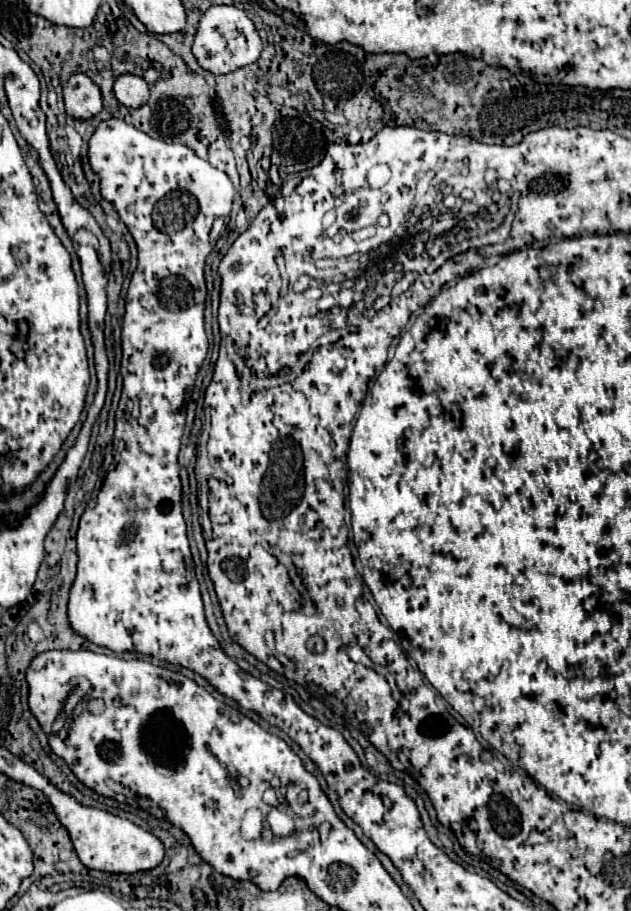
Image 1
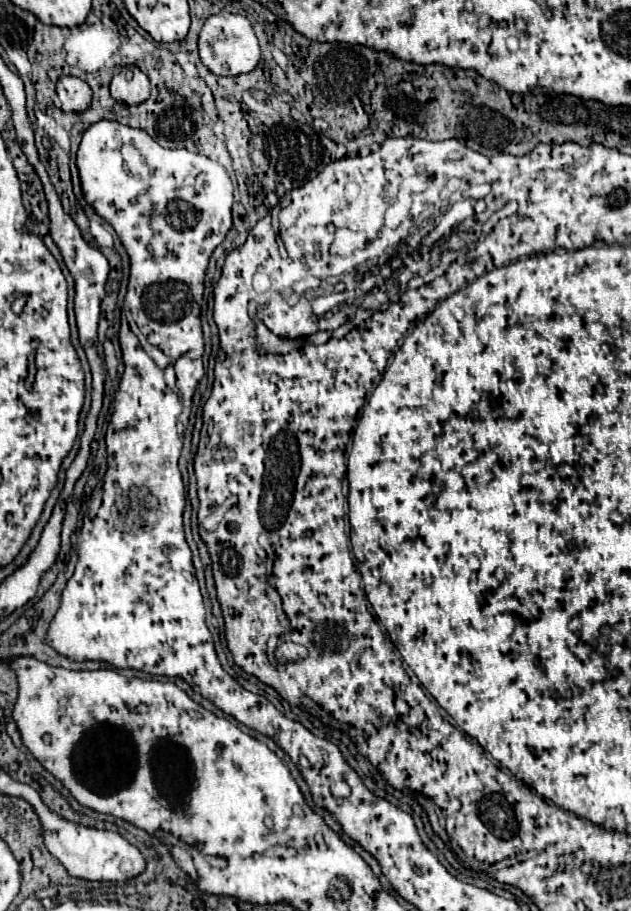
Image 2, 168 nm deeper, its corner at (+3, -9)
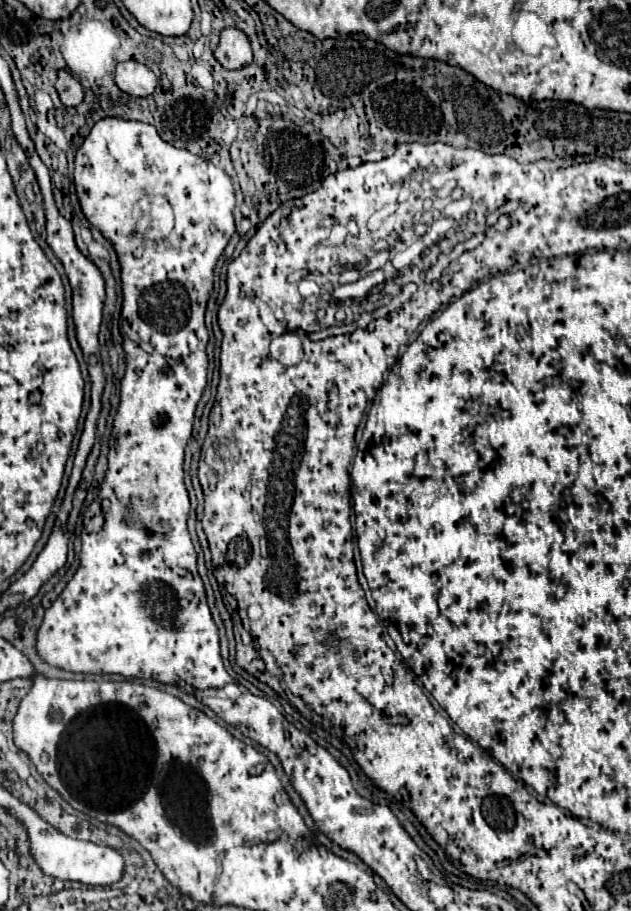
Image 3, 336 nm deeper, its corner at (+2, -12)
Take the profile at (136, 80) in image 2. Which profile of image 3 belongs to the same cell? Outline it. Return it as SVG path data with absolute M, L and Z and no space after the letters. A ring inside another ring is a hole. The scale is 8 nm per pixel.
M130 60L116 66L116 84L130 96L150 96L156 88L156 76L148 66Z

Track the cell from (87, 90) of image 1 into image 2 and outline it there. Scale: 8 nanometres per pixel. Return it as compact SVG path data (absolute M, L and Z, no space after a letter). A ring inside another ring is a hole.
M61 77L57 81L57 95L63 113L83 113L91 105L91 87L79 77Z

